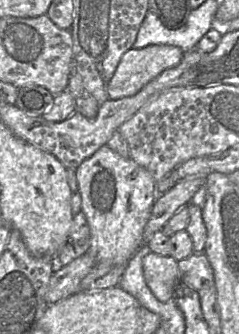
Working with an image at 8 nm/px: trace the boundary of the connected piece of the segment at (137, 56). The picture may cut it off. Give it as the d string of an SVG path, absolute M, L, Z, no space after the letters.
M173 45L131 48L122 56L108 84L109 98L118 100L136 95L163 71L176 67L183 56L183 51Z

